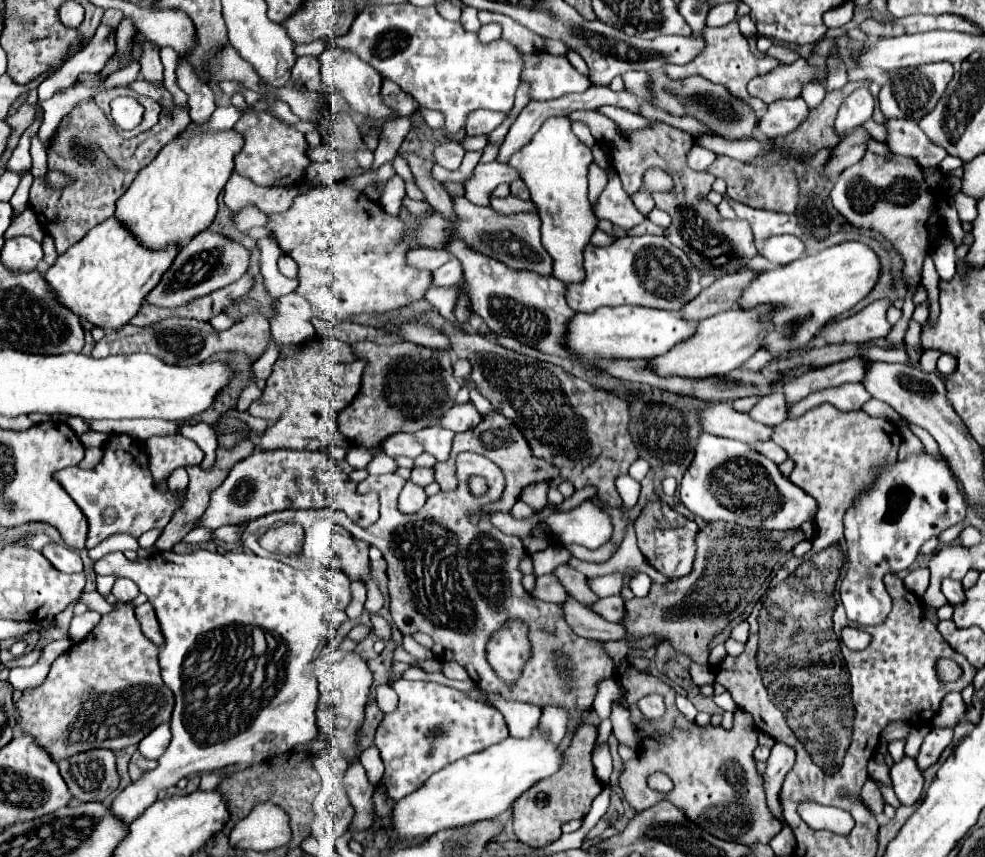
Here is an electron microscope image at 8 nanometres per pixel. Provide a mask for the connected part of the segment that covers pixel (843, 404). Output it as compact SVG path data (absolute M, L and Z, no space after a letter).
M857 382L857 384L841 384L837 388L827 388L827 390L813 392L807 398L793 404L791 418L797 418L805 410L809 410L809 408L813 408L817 404L823 404L823 402L831 402L833 406L839 406L841 410L857 410L871 398L873 396L867 396L867 388L863 388L861 382Z

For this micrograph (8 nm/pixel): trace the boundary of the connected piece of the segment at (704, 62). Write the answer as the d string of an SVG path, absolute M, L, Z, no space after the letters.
M731 22L727 26L721 26L721 28L705 28L703 30L703 38L707 40L705 52L701 52L701 56L697 56L695 60L691 60L685 66L671 66L671 64L667 64L665 66L667 76L671 76L671 78L687 78L687 76L699 74L699 76L703 76L703 78L707 78L707 80L711 80L715 84L723 84L733 96L737 96L741 100L747 100L757 114L765 112L767 104L761 102L761 100L755 100L755 98L751 98L747 94L747 82L751 78L755 78L755 76L763 76L763 74L771 72L773 68L779 66L779 62L773 60L773 58L755 58L751 54L751 50L749 50L749 44L747 44L745 36L739 32L737 22Z

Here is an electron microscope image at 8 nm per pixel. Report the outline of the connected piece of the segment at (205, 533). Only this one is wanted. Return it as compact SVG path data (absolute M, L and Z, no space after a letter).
M204 527L195 528L192 530L182 542L187 541L191 544L200 544L203 542L208 542L213 539L213 530L209 530Z

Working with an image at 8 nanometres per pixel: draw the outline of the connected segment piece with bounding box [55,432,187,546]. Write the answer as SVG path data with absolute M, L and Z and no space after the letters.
M123 432L113 434L107 440L103 446L103 460L95 468L63 468L55 474L55 480L65 484L65 492L75 500L89 520L87 546L97 546L113 534L131 534L133 538L139 538L147 530L165 528L187 496L187 488L169 490L167 486L155 484L149 472L149 454L145 442Z

